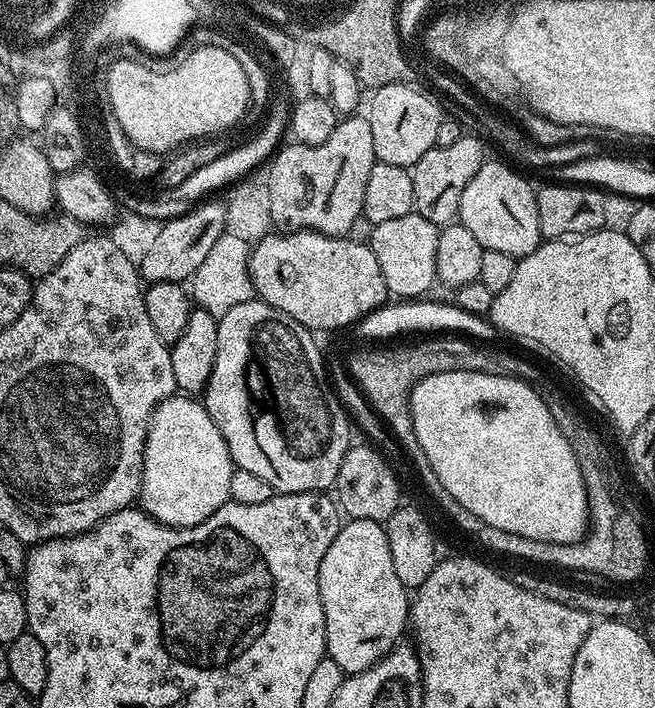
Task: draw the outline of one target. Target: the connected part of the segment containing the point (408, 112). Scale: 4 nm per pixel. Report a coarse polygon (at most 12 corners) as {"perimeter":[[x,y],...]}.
{"perimeter":[[411,83],[367,97],[377,161],[411,169],[446,118]]}

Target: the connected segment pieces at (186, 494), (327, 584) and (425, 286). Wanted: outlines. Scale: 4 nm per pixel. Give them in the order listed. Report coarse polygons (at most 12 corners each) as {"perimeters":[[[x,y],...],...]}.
{"perimeters":[[[203,403],[152,409],[139,507],[171,528],[229,503],[230,450]],[[381,521],[341,523],[318,570],[345,674],[405,635],[410,592]],[[413,211],[371,225],[370,247],[396,298],[436,279],[440,228]]]}

